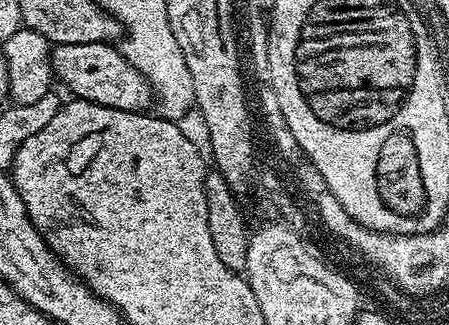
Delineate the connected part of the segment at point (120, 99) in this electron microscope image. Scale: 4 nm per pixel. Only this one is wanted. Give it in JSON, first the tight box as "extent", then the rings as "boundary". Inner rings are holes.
{"extent":[50,43,152,113],"boundary":[[[113,43],[56,44],[50,53],[50,61],[57,83],[63,84],[71,97],[125,112],[145,113],[149,109],[146,107],[152,101],[150,81],[126,61]]]}

